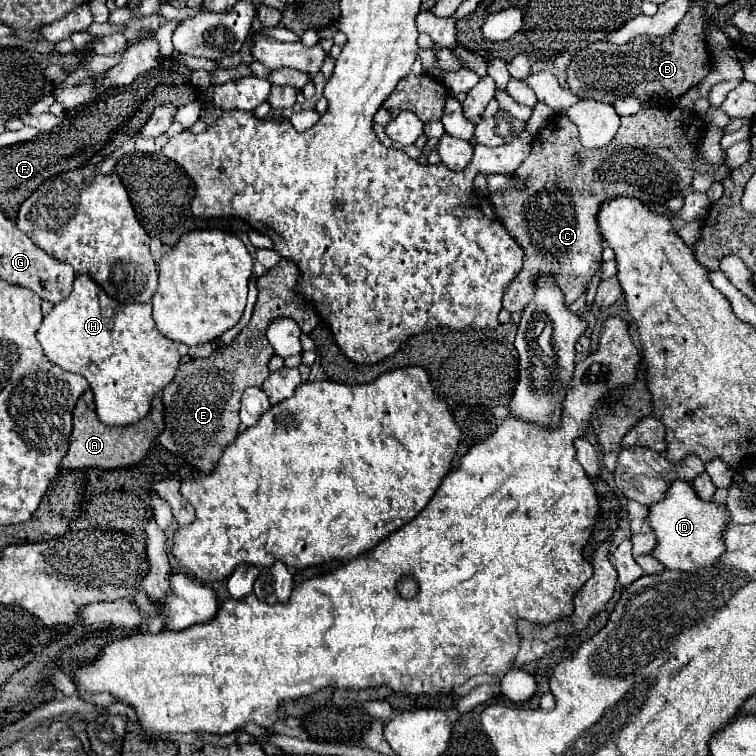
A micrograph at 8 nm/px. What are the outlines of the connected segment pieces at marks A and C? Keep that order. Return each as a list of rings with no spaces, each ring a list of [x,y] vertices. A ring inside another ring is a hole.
[[[87,389],[75,405],[69,449],[67,449],[65,459],[61,461],[61,467],[69,467],[69,469],[89,469],[89,467],[119,469],[119,467],[129,467],[129,465],[139,463],[141,457],[145,457],[145,453],[149,451],[151,443],[161,433],[161,427],[163,427],[161,411],[163,411],[161,397],[157,395],[151,403],[151,411],[139,423],[133,423],[129,427],[109,427],[97,419],[95,405],[93,405],[93,393]]]
[[[655,107],[649,111],[639,111],[629,117],[621,117],[621,127],[613,141],[605,147],[599,149],[587,149],[579,141],[577,125],[567,117],[567,115],[555,115],[553,121],[541,129],[531,145],[531,153],[527,159],[521,163],[521,167],[515,171],[517,177],[527,179],[525,193],[517,191],[507,191],[507,193],[497,193],[491,195],[491,203],[495,207],[497,217],[501,223],[507,227],[507,231],[515,237],[517,243],[525,249],[525,263],[521,273],[513,279],[509,285],[509,291],[503,297],[503,307],[509,313],[521,313],[529,301],[535,297],[535,281],[539,275],[551,277],[555,285],[563,291],[565,303],[571,305],[575,299],[579,299],[591,277],[599,271],[601,267],[601,233],[597,231],[597,221],[595,215],[599,211],[599,205],[617,195],[629,195],[635,199],[641,199],[643,203],[663,203],[683,191],[689,189],[693,173],[691,173],[691,157],[697,151],[697,141],[703,129],[703,121],[699,121],[691,111],[683,111],[679,107]],[[573,153],[581,153],[583,163],[573,165],[571,157]]]

